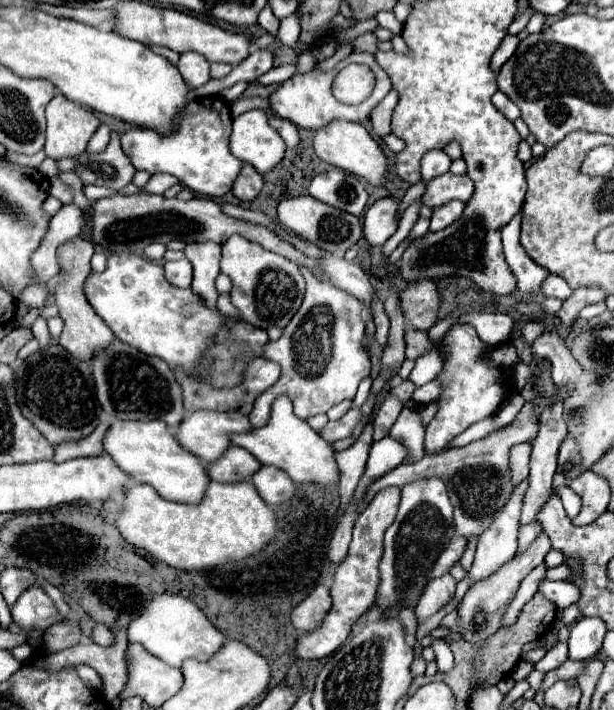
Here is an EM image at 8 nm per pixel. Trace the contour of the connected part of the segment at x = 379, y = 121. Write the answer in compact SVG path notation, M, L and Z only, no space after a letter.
M392 89L379 105L369 113L369 121L371 121L371 125L373 125L373 131L375 131L379 137L391 133L391 127L389 127L389 125L391 125L391 113L393 113L393 109L395 109L398 100L398 93Z

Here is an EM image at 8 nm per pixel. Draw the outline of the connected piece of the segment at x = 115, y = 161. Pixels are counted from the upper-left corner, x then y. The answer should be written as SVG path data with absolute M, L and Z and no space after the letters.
M111 133L111 141L103 153L81 155L81 165L77 165L75 175L83 185L105 185L111 189L123 189L131 183L135 167L119 145L119 133Z

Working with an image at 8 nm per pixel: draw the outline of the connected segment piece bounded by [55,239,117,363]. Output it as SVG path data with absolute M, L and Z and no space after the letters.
M73 239L71 243L65 243L63 247L59 247L59 263L63 269L63 277L59 281L59 285L55 287L55 305L59 307L59 315L65 321L65 329L59 337L59 343L63 345L65 351L69 351L71 355L75 355L77 359L89 363L97 351L107 349L117 337L115 333L105 325L105 321L93 311L93 307L89 305L87 297L85 297L85 289L83 283L91 273L91 255L93 255L95 247L89 239Z

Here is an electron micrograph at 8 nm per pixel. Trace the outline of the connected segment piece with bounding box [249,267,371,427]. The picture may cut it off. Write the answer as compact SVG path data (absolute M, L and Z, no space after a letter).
M299 267L299 271L307 283L303 305L283 329L283 335L267 345L265 357L281 365L281 377L273 387L257 397L249 415L253 427L263 427L269 421L271 403L279 395L291 397L295 415L301 419L327 413L333 405L353 399L357 385L371 371L369 355L361 347L361 339L365 335L363 311L367 305L331 283L321 281L307 267Z

